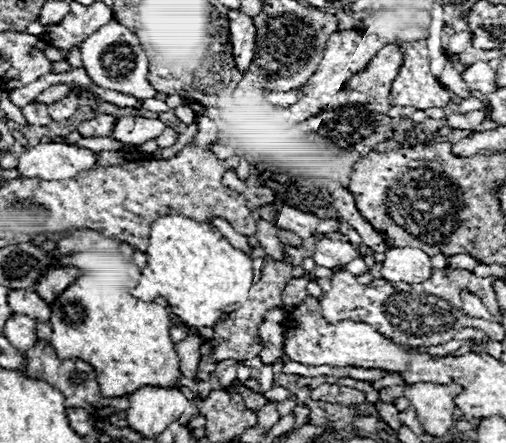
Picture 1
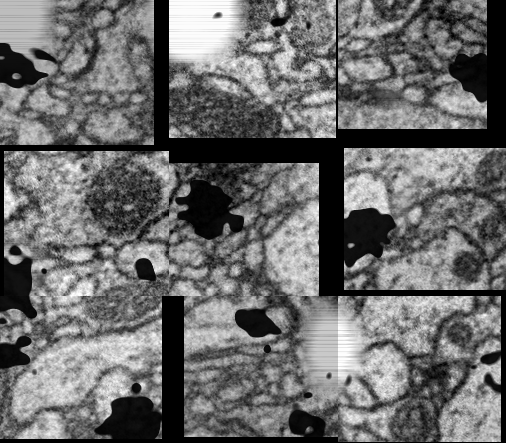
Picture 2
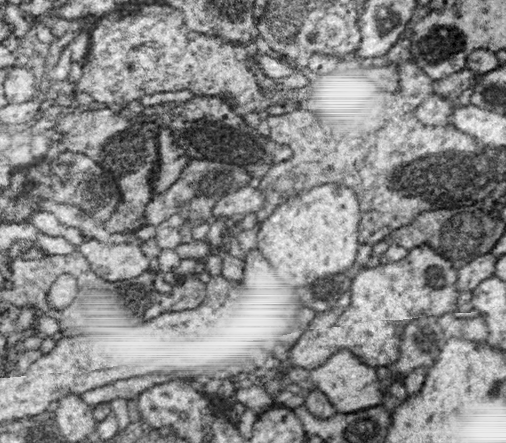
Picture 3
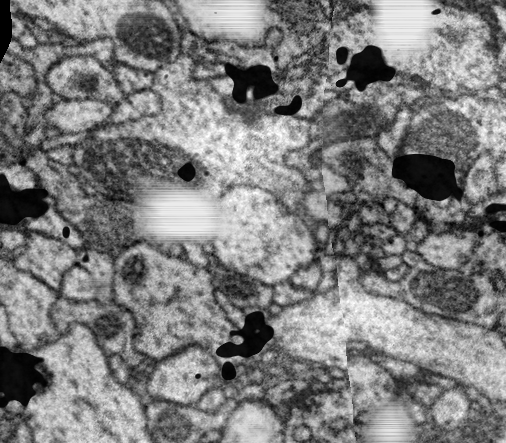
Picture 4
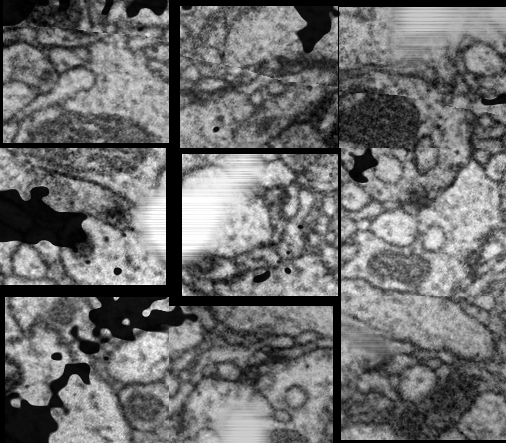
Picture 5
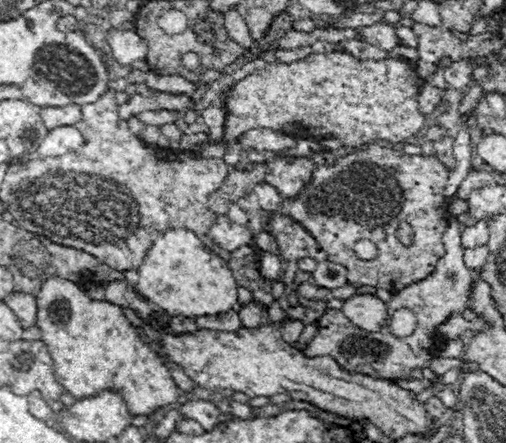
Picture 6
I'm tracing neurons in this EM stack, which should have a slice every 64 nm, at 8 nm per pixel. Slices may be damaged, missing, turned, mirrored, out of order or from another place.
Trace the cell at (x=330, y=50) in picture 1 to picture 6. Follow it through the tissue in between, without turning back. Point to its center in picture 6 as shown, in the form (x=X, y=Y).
(x=334, y=95)

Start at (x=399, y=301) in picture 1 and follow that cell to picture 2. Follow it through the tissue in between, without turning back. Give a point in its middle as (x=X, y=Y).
(x=113, y=299)

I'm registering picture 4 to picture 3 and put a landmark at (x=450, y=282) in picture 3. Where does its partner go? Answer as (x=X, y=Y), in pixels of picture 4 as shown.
(x=116, y=271)

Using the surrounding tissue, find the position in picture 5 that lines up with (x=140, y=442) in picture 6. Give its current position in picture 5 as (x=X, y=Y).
(x=176, y=391)

